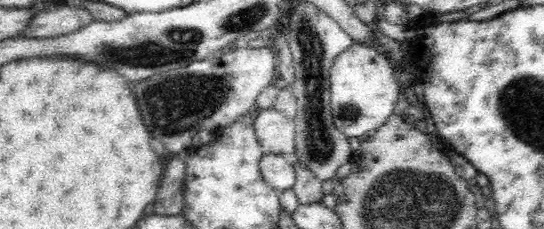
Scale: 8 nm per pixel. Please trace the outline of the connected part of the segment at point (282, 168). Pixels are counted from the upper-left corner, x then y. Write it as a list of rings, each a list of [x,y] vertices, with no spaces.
[[[265,154],[260,161],[260,171],[265,182],[275,190],[292,188],[296,181],[294,162],[285,155]]]

